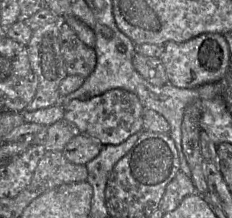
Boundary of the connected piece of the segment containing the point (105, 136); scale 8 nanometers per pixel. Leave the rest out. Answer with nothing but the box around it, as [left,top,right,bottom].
[63,89,145,145]

